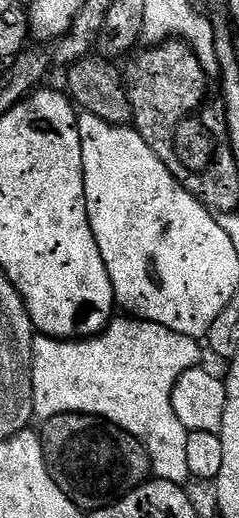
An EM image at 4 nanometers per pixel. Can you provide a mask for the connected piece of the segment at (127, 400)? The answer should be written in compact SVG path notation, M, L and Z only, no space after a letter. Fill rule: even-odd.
M130 315L116 316L111 324L97 337L84 337L77 341L58 341L55 337L36 336L31 342L31 378L33 379L35 417L46 419L57 415L65 415L66 413L88 413L90 417L100 417L102 421L108 421L111 425L117 426L118 429L123 429L129 435L133 435L146 447L151 460L151 472L158 480L172 481L175 485L186 486L192 480L187 449L185 448L189 430L183 426L181 419L177 419L177 411L173 411L173 387L177 383L177 379L181 379L181 375L186 369L194 369L202 362L199 360L202 359L204 350L201 345L201 350L199 350L199 345L200 342L194 337L186 337L177 331L169 331L169 327L161 327L161 323L141 321L139 318Z

